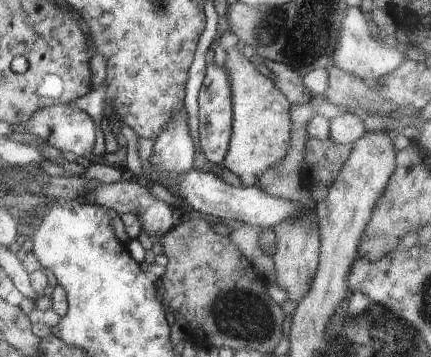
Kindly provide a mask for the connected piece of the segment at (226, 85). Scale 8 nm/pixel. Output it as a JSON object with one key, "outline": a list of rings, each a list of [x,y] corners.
{"outline":[[[215,52],[206,53],[206,77],[199,92],[199,141],[206,161],[222,166],[232,135],[232,94],[228,72],[214,62]]]}

